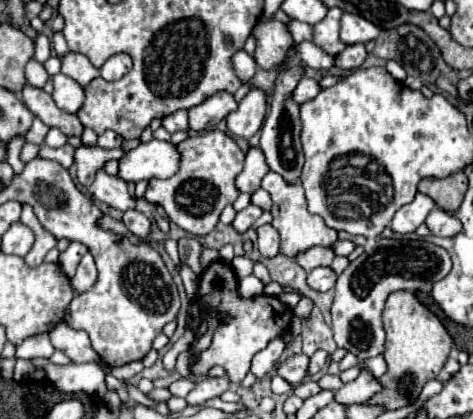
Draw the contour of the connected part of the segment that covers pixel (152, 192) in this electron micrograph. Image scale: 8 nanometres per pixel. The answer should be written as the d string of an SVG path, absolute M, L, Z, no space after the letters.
M221 131L187 137L177 145L177 149L179 153L183 153L179 173L175 173L175 177L171 179L151 179L145 191L145 199L149 203L161 205L167 217L187 233L207 235L211 229L215 229L223 207L231 205L239 195L239 191L235 189L235 177L243 169L245 155L237 147L237 143Z

